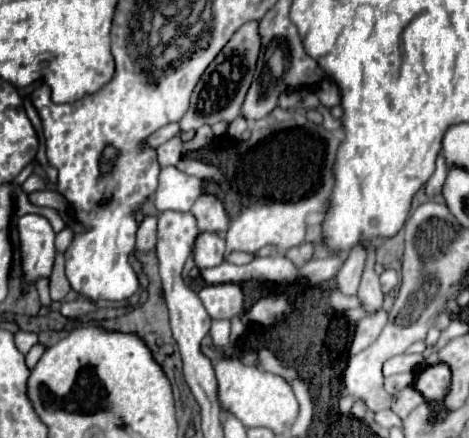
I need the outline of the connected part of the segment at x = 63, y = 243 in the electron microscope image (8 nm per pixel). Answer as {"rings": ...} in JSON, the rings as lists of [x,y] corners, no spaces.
{"rings":[[[65,227],[65,229],[57,235],[57,239],[55,239],[55,247],[57,247],[57,251],[63,253],[63,251],[69,247],[71,239],[73,239],[73,229],[71,229],[71,227]]]}

